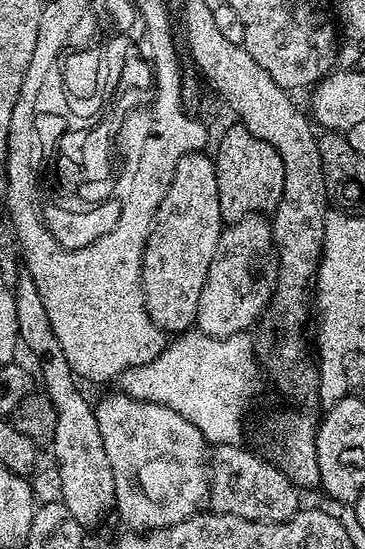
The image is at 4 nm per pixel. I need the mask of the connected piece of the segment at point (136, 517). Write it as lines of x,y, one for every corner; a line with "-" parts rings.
122,393
114,394
107,395
100,403
96,402
94,404
97,425
101,429
101,441
105,441
105,453
109,453
109,465
113,465
113,481
115,482
114,510
117,512
117,515
119,511
120,517
127,522
126,526
132,531
152,531
158,527
177,525
177,521
185,521
189,516
196,514
204,506
205,500
208,498
208,464
205,462
209,455
207,440
203,438
203,435
197,429
197,425
185,421
185,417
181,417
181,413
177,413
165,405
140,403
138,399
128,395

